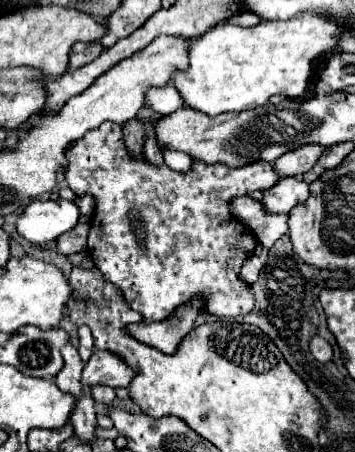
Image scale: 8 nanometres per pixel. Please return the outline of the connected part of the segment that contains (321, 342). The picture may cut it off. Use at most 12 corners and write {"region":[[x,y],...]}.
{"region":[[325,338],[311,340],[311,352],[321,364],[333,360],[333,348]]}

